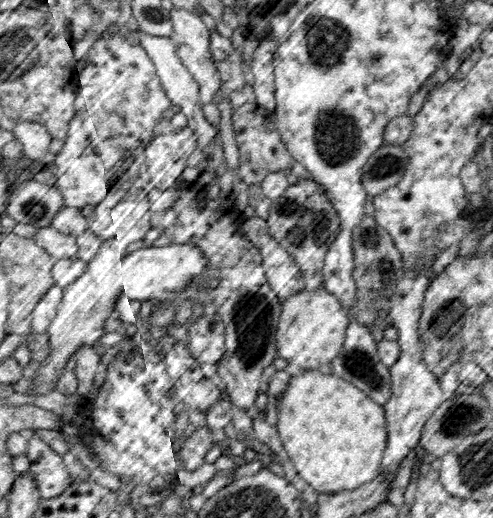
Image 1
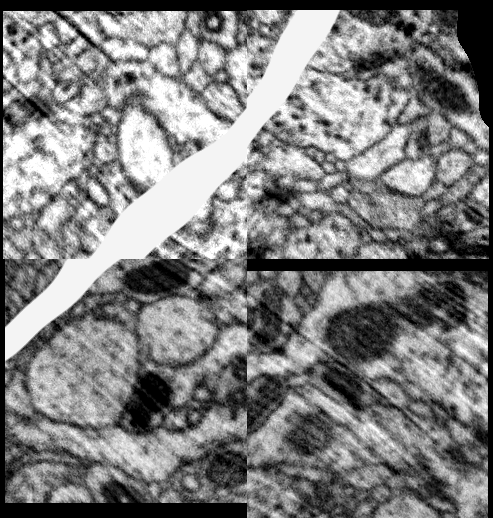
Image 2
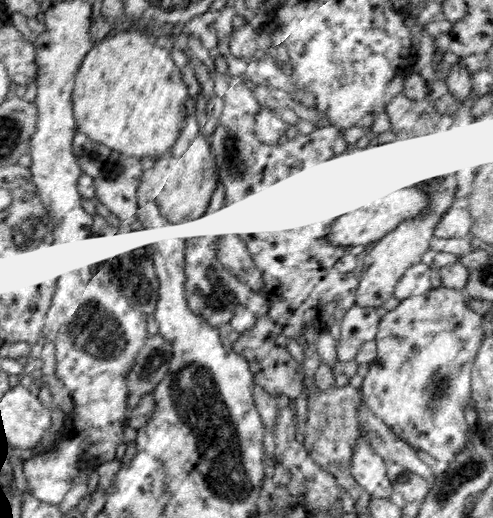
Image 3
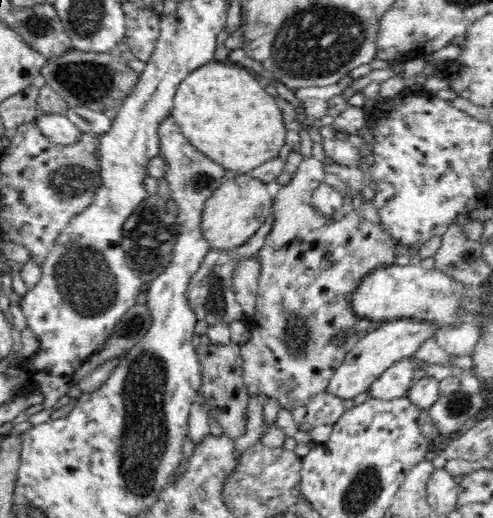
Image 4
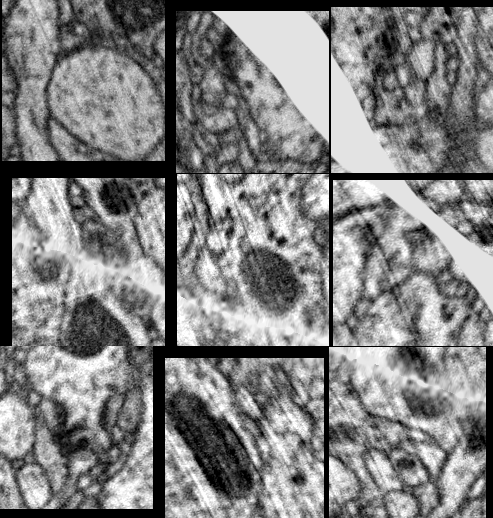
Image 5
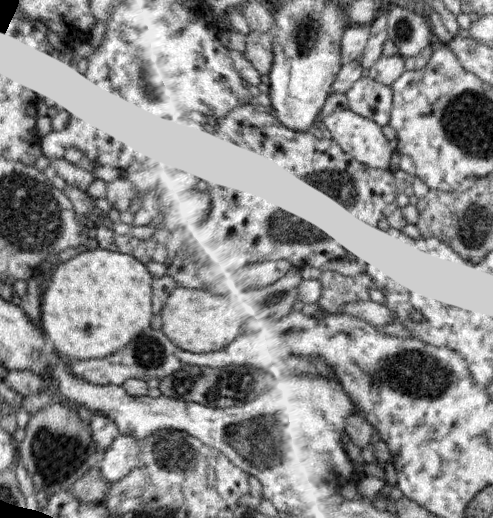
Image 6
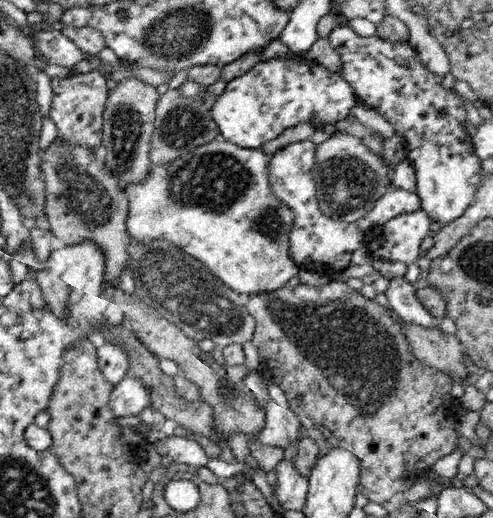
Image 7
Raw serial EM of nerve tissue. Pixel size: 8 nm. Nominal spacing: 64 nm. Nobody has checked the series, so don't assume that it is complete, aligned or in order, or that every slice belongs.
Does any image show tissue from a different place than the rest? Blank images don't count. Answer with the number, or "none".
7

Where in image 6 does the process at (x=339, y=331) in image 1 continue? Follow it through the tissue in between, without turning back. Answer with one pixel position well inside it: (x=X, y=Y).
(x=191, y=323)

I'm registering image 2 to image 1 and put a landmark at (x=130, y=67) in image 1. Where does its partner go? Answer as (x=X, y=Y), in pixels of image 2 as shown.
(x=368, y=124)

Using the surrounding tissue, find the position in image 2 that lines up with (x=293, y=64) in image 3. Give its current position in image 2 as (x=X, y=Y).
(x=28, y=209)

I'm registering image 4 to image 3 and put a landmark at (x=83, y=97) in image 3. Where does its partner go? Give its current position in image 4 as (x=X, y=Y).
(x=185, y=93)

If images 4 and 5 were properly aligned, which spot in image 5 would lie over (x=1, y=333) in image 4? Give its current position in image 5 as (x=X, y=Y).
(x=15, y=414)

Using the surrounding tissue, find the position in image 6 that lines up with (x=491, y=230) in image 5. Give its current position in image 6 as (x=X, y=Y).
(x=402, y=25)

